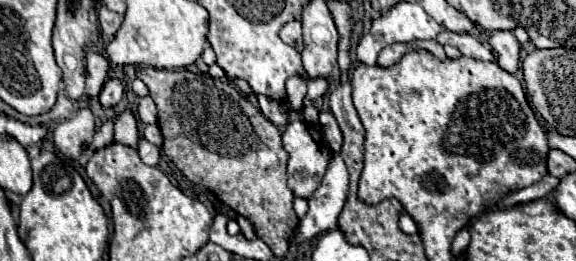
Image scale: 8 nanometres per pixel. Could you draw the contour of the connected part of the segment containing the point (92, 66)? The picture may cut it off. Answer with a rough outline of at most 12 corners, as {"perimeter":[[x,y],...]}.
{"perimeter":[[86,55],[86,93],[96,97],[108,79],[108,59]]}

